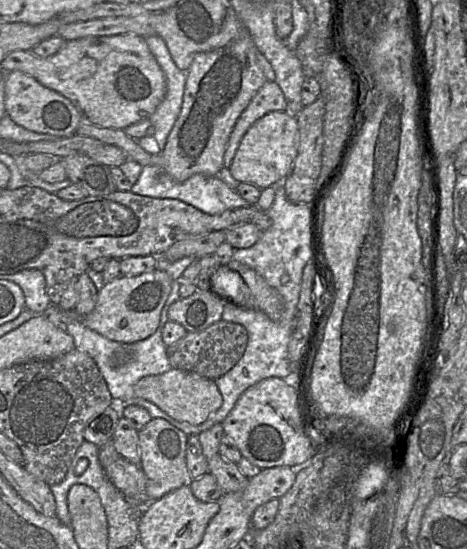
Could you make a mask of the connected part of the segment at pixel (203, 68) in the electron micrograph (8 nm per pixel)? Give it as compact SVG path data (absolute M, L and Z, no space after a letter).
M242 27L239 36L225 46L207 52L197 53L186 71L186 80L183 92L183 100L179 115L167 137L164 148L157 154L144 151L133 138L126 135L124 130L102 128L89 122L80 122L75 134L88 136L100 140L109 145L124 150L130 160L134 160L142 167L157 165L162 167L174 180L183 182L194 174L216 176L223 167L223 156L229 139L229 135L241 113L250 103L257 91L267 81L256 60L255 46L250 34Z

